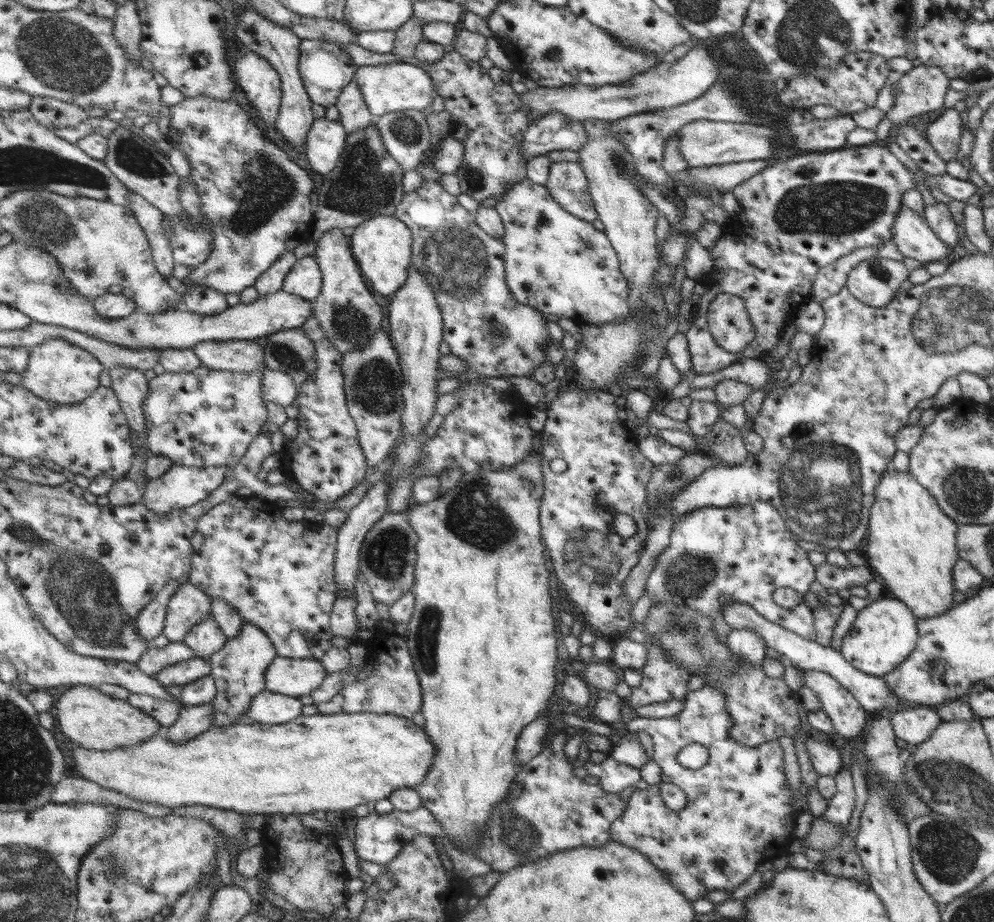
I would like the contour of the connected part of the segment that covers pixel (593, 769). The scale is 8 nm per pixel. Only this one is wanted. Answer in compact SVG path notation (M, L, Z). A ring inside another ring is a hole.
M611 756L598 764L587 761L585 770L587 774L598 778L599 785L611 793L619 793L631 786L635 788L642 778L641 769L617 762L617 759Z

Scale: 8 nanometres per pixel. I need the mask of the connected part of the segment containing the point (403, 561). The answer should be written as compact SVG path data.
M405 513L385 514L368 532L361 549L360 570L371 586L374 601L390 606L414 588L418 542L419 535Z

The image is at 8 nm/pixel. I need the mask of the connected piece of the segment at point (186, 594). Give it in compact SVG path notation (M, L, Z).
M185 583L177 587L177 594L169 602L164 635L169 641L184 642L188 632L211 616L212 598L200 587Z

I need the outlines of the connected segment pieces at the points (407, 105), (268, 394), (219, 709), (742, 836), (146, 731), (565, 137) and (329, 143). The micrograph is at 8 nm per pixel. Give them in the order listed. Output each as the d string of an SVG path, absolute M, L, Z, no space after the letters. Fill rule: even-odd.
M405 62L379 66L360 66L354 80L361 87L369 111L376 118L393 112L401 112L401 110L419 110L419 112L426 113L433 104L436 92L432 75L427 70Z
M264 370L264 402L274 402L281 406L295 405L300 388L289 374L280 370Z
M244 622L243 627L240 636L228 639L222 652L206 658L212 666L210 675L218 688L213 702L210 702L214 708L215 727L237 725L239 722L237 719L248 712L256 696L268 688L266 685L268 668L278 656L272 639L264 630L247 622Z
M705 681L705 684L701 689L690 692L683 701L685 703L685 708L678 714L679 716L655 719L631 715L625 718L623 724L625 729L631 734L634 732L644 732L652 737L654 753L652 754L651 760L657 762L657 764L661 766L662 780L664 782L672 782L685 792L687 803L680 811L673 812L667 807L667 804L663 802L661 792L658 788L635 788L627 802L628 808L626 808L624 816L618 818L614 823L612 823L612 840L616 840L629 848L641 851L647 858L649 858L649 861L651 861L655 867L661 869L669 877L672 885L677 888L677 890L680 890L687 898L695 900L698 898L706 898L706 894L711 890L724 890L730 892L739 886L739 884L743 884L743 882L745 882L745 880L756 871L755 869L758 865L761 865L765 861L772 861L772 859L777 858L780 855L787 855L787 846L791 840L795 839L792 838L793 829L796 816L799 812L803 812L801 808L803 801L800 799L800 806L797 805L797 808L793 806L793 799L791 799L791 795L789 795L785 775L783 774L783 753L777 740L763 742L757 746L741 746L729 736L729 728L731 728L732 720L729 719L728 713L724 709L725 701L722 692L714 686L712 682ZM693 743L701 744L701 746L704 746L708 752L706 763L697 771L685 768L678 761L678 754L681 752L681 749Z
M75 685L67 689L56 704L61 732L72 743L89 750L115 750L144 744L147 738L160 734L163 728L153 716L133 706L128 700L103 694L93 685Z
M547 114L531 122L523 135L521 154L528 161L534 156L548 155L555 150L581 151L589 144L589 135L579 120L565 117L565 114Z
M324 117L315 120L307 135L303 152L319 175L327 176L337 169L347 147L348 132L340 121Z

